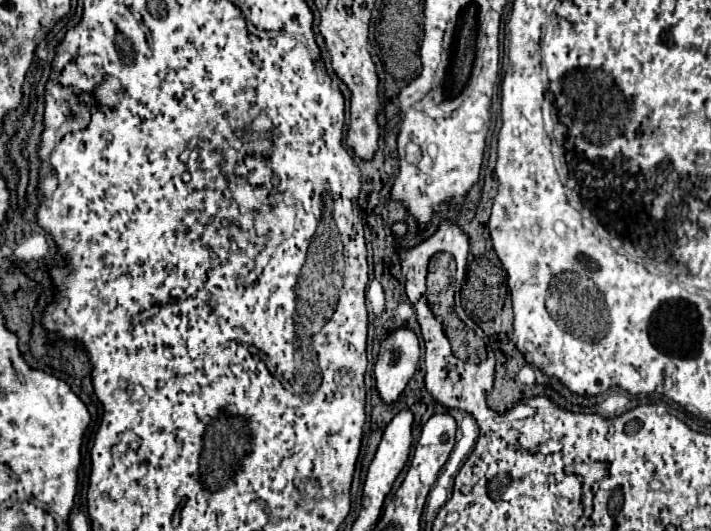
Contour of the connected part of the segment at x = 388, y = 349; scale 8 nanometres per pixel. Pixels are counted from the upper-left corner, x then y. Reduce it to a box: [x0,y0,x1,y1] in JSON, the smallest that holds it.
[376,328,420,402]

